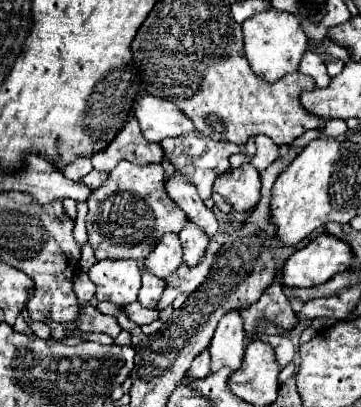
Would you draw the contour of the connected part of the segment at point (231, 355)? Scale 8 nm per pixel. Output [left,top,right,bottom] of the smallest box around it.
[208,309,244,371]

